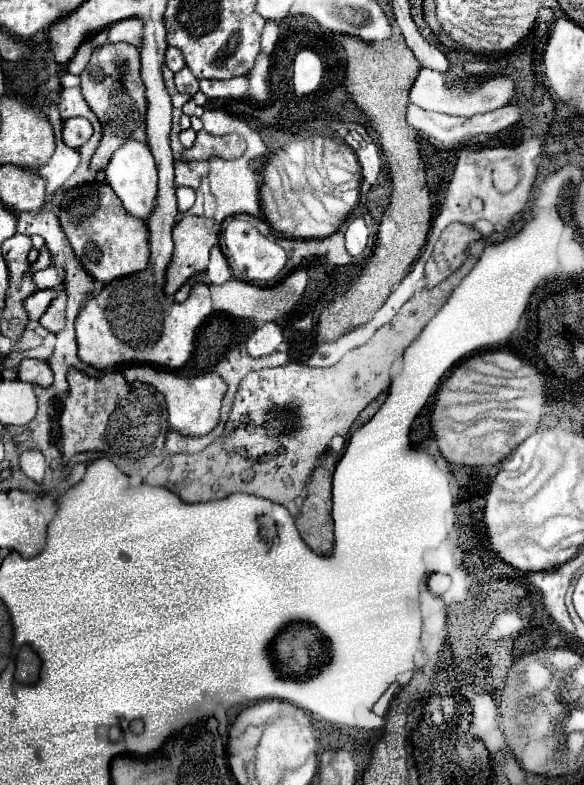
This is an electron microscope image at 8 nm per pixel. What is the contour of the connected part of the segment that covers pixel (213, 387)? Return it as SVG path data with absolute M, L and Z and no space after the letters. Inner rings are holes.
M130 366L124 370L124 376L128 382L144 382L150 384L154 388L158 388L164 398L166 398L166 406L168 406L168 422L172 426L172 430L184 434L184 436L206 436L210 434L220 420L220 408L222 408L222 398L226 394L226 382L216 374L216 372L208 372L202 376L192 376L192 378L182 378L176 376L168 370L160 370L160 368L152 368L152 366Z

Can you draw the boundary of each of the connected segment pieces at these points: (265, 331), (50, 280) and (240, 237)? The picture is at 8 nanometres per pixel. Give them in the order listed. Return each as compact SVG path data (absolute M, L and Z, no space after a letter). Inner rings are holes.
M264 322L260 328L256 328L248 342L246 342L246 348L248 348L248 354L250 356L268 356L272 354L278 344L284 340L284 330L280 324L276 322Z
M55 264L34 273L34 281L40 290L57 287L62 282L60 270Z
M232 220L224 230L224 240L236 268L250 280L268 282L288 262L286 252L246 220Z

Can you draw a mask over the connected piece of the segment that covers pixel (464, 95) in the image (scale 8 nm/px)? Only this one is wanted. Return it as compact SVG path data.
M428 68L420 70L420 76L416 78L416 84L410 92L410 102L424 108L424 110L436 110L446 112L452 116L464 116L472 118L476 114L484 114L496 108L506 106L514 98L514 82L508 76L492 76L492 78L472 78L468 82L448 82L444 74L432 72Z

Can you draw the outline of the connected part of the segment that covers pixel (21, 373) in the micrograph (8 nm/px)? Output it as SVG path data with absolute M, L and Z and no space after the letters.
M22 360L18 368L18 378L30 384L38 384L42 388L48 388L52 384L52 370L42 360Z

